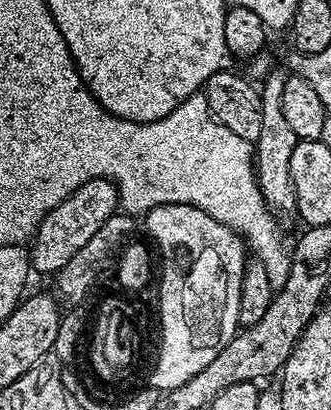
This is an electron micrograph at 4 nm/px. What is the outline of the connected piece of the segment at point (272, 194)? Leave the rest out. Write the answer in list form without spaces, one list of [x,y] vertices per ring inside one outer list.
[[[270,71],[269,75],[264,77],[265,88],[260,89],[263,127],[259,130],[259,138],[255,141],[255,175],[265,199],[266,208],[274,213],[293,214],[297,211],[297,203],[295,202],[295,186],[291,182],[291,153],[295,151],[298,138],[283,114],[283,86],[286,73],[277,71]]]

